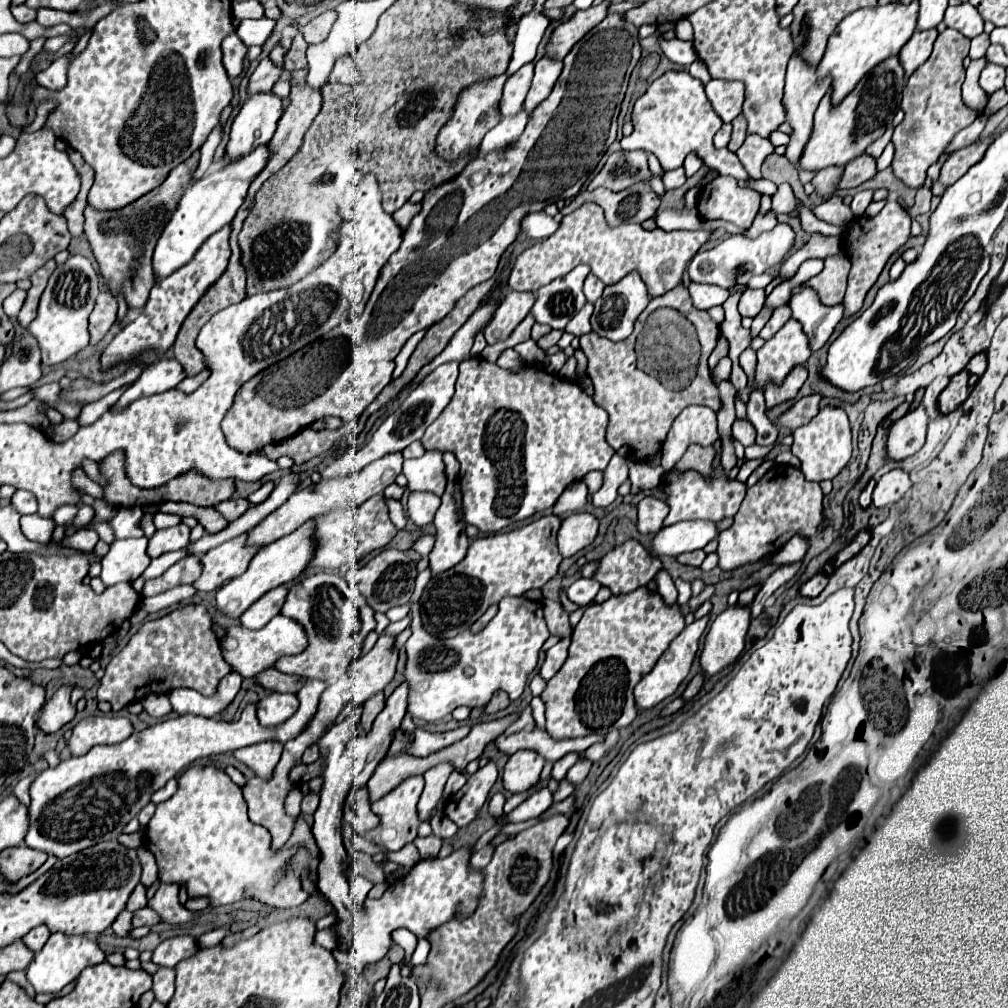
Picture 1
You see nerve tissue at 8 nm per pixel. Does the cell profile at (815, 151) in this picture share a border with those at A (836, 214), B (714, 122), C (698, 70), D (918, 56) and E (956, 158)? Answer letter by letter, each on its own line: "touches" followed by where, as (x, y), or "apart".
A: apart
B: apart
C: apart
D: touches (902, 66)
E: apart

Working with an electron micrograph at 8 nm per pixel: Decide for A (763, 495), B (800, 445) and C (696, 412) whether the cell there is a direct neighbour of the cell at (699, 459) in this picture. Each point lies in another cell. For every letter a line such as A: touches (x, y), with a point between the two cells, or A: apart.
A: apart
B: apart
C: touches (686, 449)

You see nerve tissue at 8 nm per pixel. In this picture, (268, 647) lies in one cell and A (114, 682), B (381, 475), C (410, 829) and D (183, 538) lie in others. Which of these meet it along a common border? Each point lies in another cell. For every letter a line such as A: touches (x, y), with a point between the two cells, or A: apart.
A: touches (223, 656)
B: apart
C: apart
D: apart

